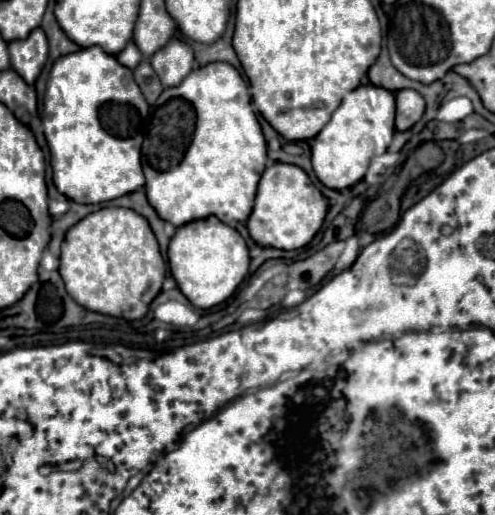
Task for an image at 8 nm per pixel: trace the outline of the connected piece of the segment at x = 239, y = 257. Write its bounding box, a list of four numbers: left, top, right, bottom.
[167,215,249,309]

